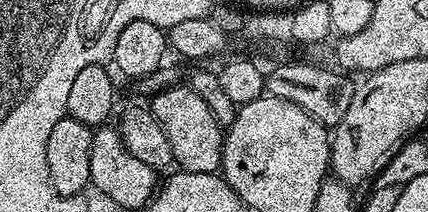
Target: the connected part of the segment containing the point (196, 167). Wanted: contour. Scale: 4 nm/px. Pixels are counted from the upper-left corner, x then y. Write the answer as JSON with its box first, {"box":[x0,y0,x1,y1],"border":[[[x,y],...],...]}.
{"box":[148,83,223,173],"border":[[[179,83],[149,98],[148,108],[164,127],[168,143],[172,143],[173,164],[183,173],[218,173],[222,163],[223,126],[216,123],[208,103],[192,91],[189,84]]]}

